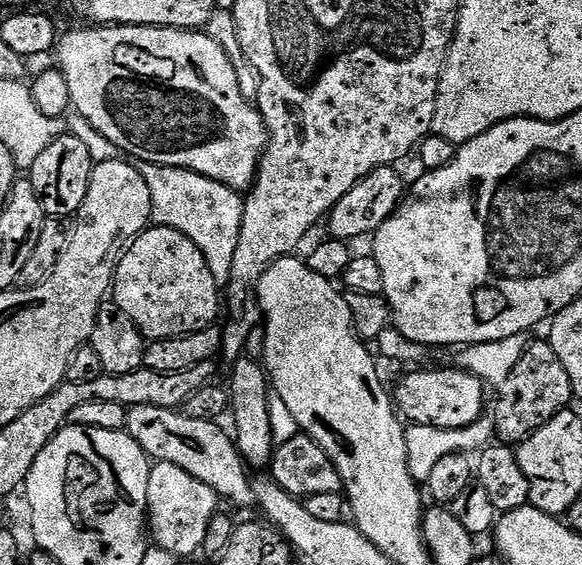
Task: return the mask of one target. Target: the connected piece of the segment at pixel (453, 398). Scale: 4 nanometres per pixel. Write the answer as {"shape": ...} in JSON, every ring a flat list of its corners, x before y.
{"shape":[[425,368,422,372,409,372,395,388,395,407,409,424,422,424,436,428,466,428,482,419,487,385,478,376,463,368]]}

